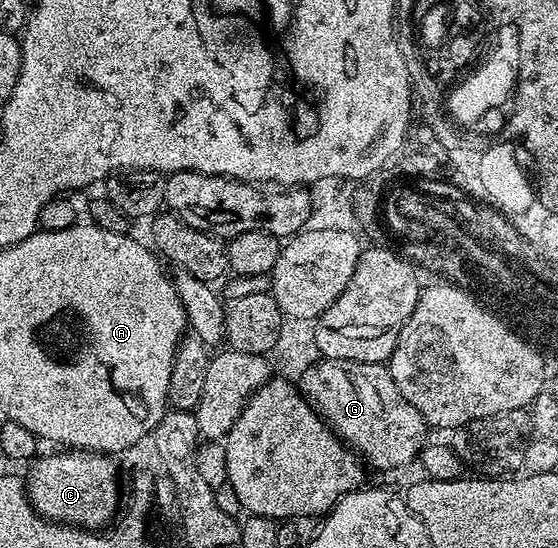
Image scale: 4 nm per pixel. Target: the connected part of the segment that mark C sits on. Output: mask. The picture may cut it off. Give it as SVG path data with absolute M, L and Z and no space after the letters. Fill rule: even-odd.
M54 450L51 456L39 455L29 465L29 468L31 467L30 477L27 475L24 480L26 496L30 499L32 507L45 520L52 520L56 524L69 524L72 528L105 529L120 512L118 468L114 465L114 460L113 455L105 452L83 452L81 450Z

